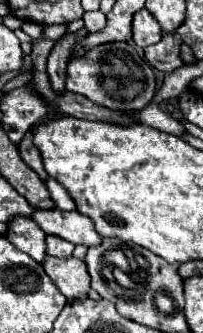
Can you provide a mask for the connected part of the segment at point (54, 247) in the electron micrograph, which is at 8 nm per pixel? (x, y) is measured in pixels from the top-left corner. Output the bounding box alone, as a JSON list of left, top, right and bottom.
[46,236,74,258]

